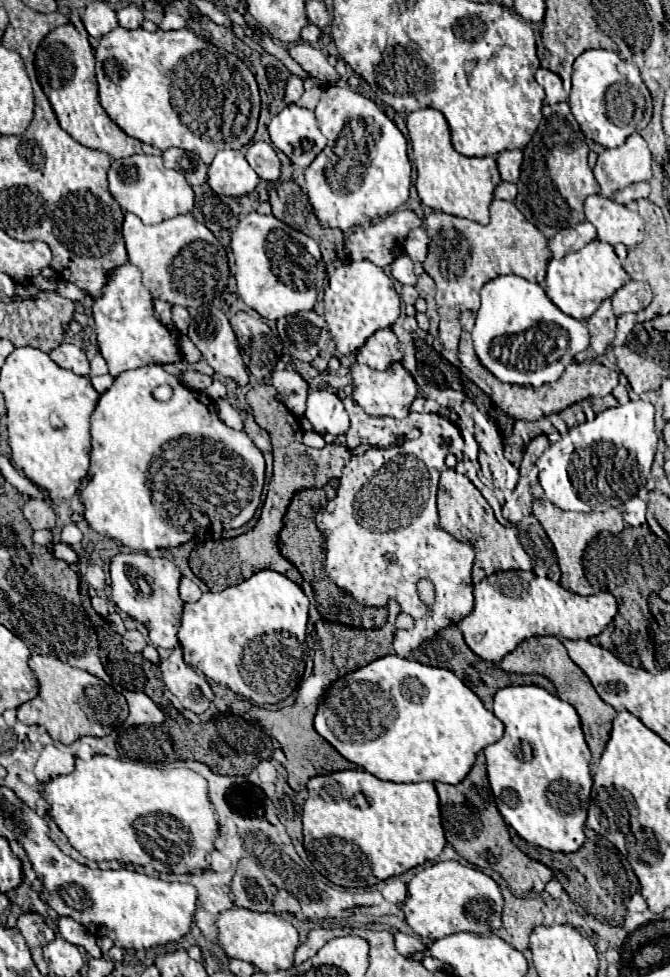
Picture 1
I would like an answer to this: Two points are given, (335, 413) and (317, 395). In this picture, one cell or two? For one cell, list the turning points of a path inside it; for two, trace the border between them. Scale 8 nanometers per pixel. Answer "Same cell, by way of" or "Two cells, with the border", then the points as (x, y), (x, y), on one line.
Same cell, by way of (336, 415), (330, 423)

